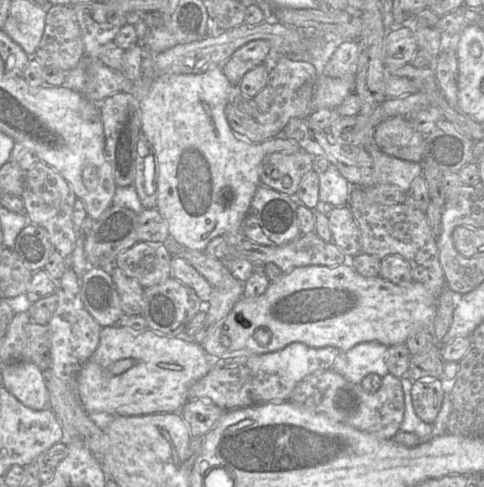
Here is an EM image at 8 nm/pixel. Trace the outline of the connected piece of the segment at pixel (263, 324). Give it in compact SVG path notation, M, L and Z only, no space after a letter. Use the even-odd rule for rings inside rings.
M343 263L334 267L328 267L324 265L299 266L293 268L289 272L282 272L282 275L279 277L279 279L269 283L268 288L262 295L257 297L241 297L229 315L213 332L210 333L210 335L201 345L205 352L213 359L221 358L221 356L224 354L229 354L231 357L235 357L243 354L265 354L275 352L294 342L300 342L312 348L332 346L337 348L340 352L348 351L359 343L372 341L378 342L387 347L391 347L397 344L405 343L415 329L432 329L436 317L436 312L437 299L432 296L432 294L421 282L413 280L409 283L398 285L384 279L380 275L377 277L367 278L359 274L350 265L350 263ZM223 335L228 336L231 340L230 347L228 349L221 343L221 337Z

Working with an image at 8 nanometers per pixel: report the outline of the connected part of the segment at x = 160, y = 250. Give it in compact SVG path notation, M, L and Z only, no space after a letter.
M138 241L117 256L115 265L147 288L171 277L171 258L165 244Z

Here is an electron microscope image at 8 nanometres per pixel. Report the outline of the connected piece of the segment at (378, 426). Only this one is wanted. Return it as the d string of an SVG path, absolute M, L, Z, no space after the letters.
M332 369L319 371L301 380L288 401L383 439L392 439L400 431L405 411L401 380L390 373L382 378L382 384L376 392L369 393L361 384L349 382Z

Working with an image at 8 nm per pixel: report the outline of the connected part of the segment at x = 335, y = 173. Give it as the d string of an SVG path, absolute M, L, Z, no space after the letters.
M330 163L326 171L319 174L319 200L334 207L348 206L352 185L339 170Z

